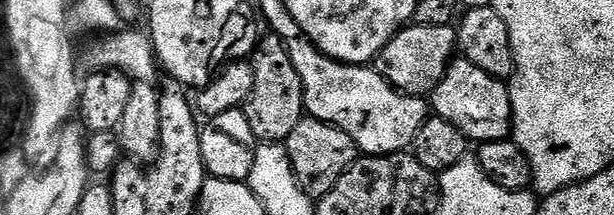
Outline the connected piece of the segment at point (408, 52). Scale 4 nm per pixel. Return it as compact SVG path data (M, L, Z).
M411 23L396 33L376 61L376 70L393 88L410 96L433 93L456 52L456 32L451 25L420 26Z

